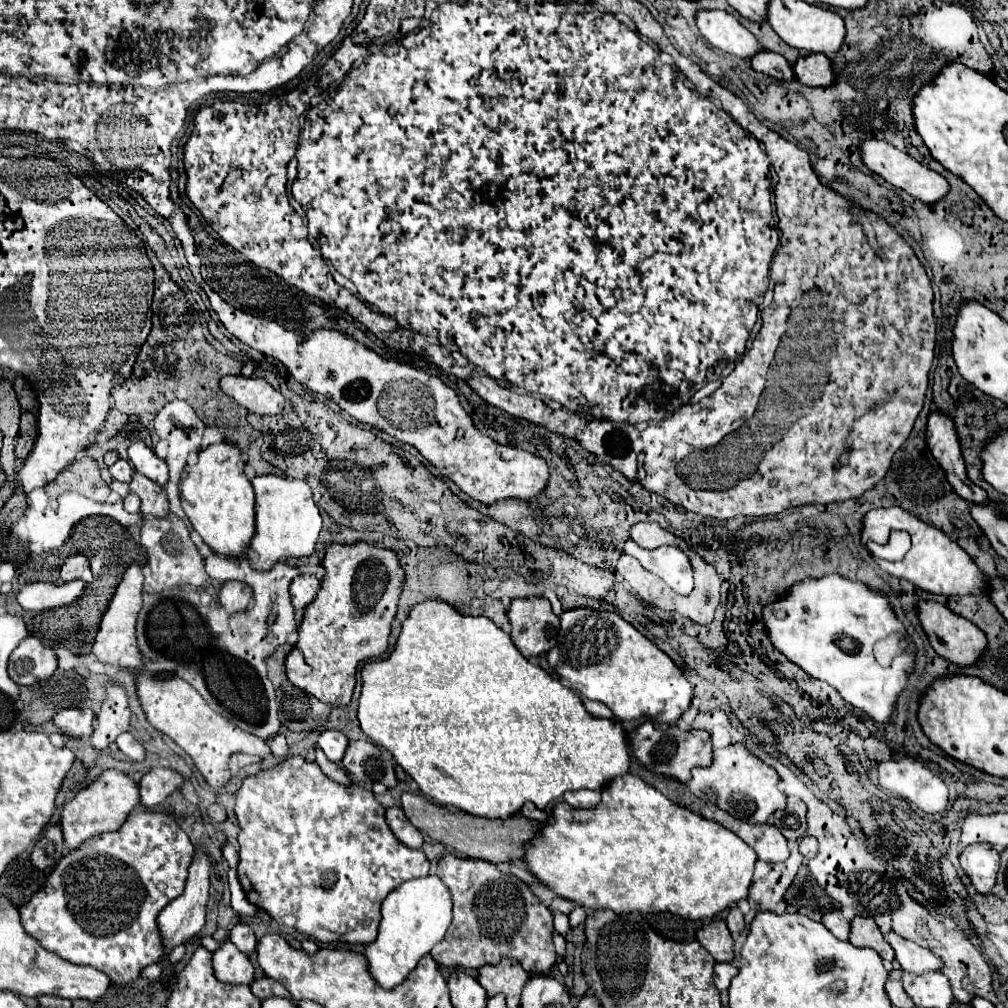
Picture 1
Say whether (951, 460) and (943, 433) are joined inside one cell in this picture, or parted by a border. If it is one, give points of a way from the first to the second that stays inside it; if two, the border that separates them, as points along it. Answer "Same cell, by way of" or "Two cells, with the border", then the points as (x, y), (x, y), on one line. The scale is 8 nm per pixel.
Same cell, by way of (948, 447)

